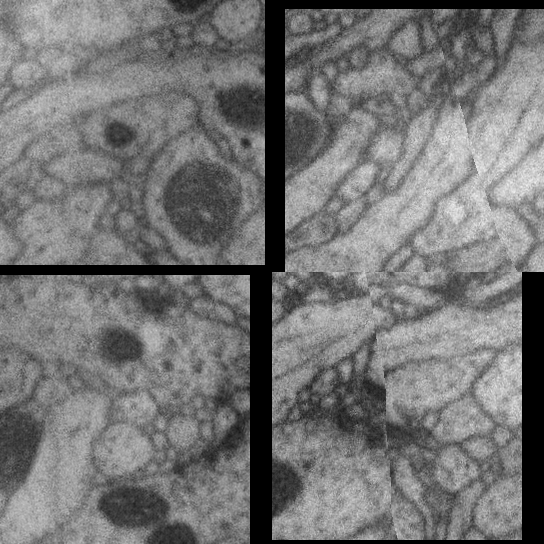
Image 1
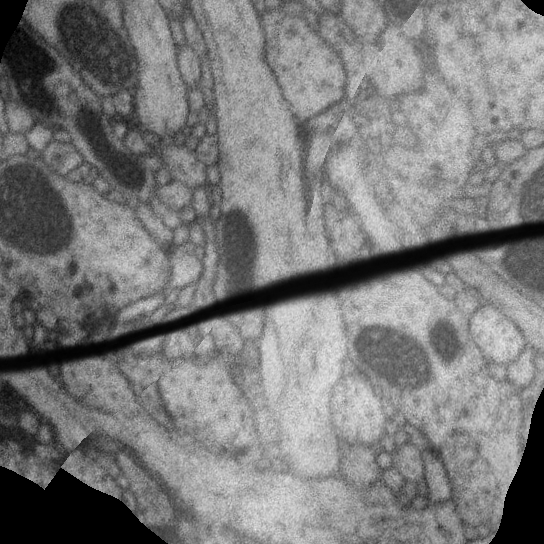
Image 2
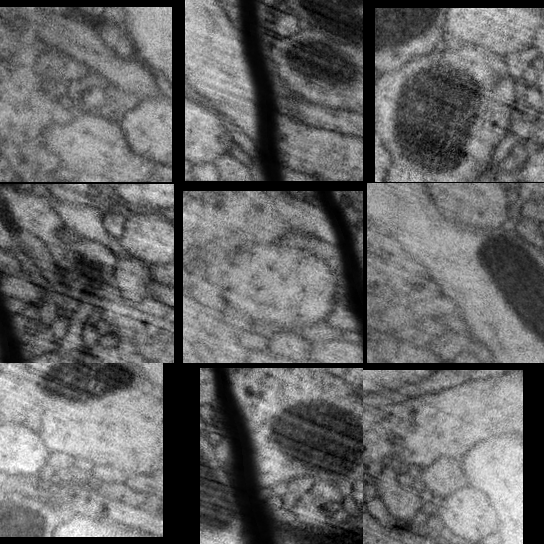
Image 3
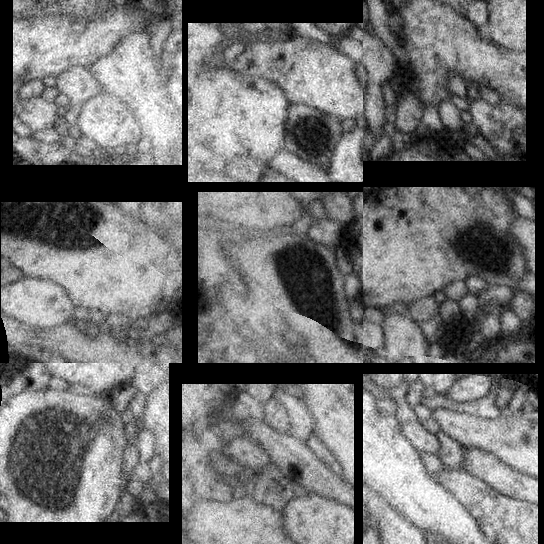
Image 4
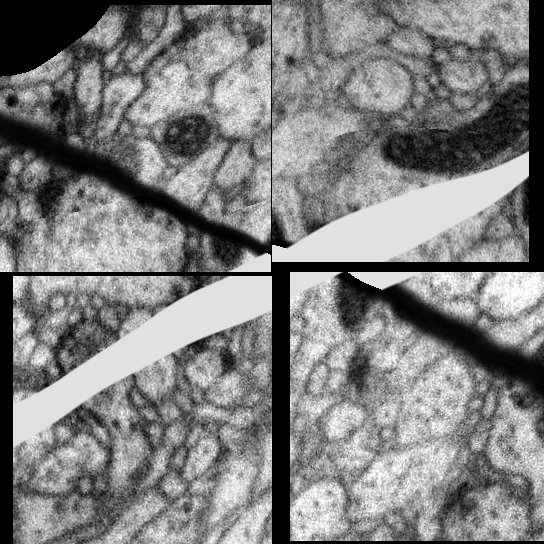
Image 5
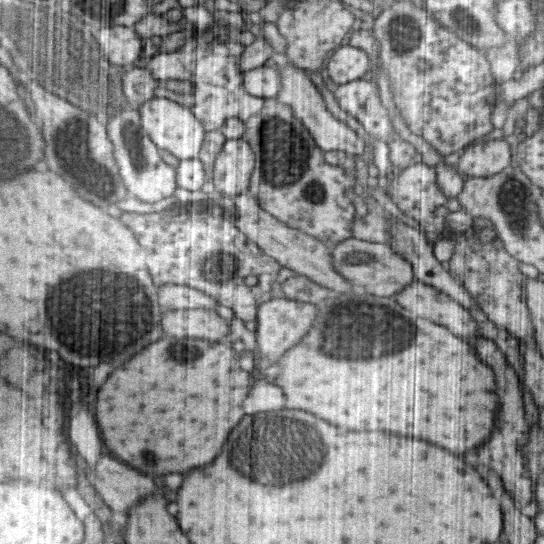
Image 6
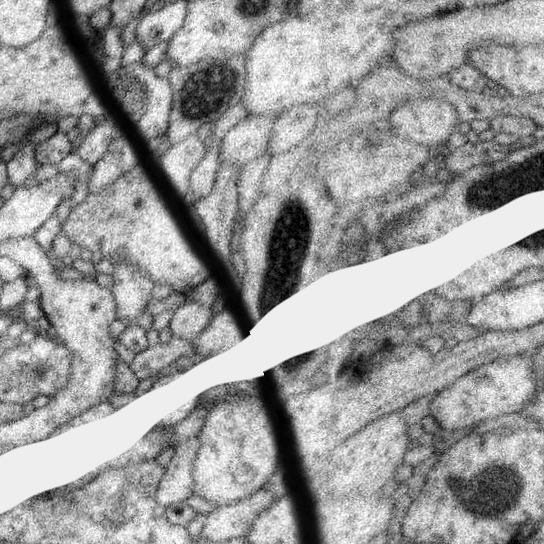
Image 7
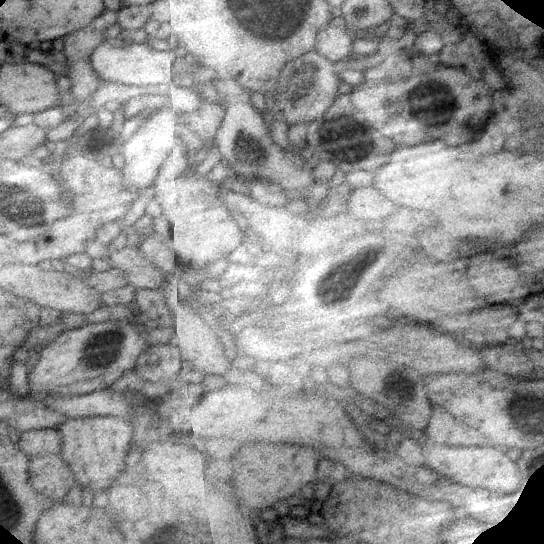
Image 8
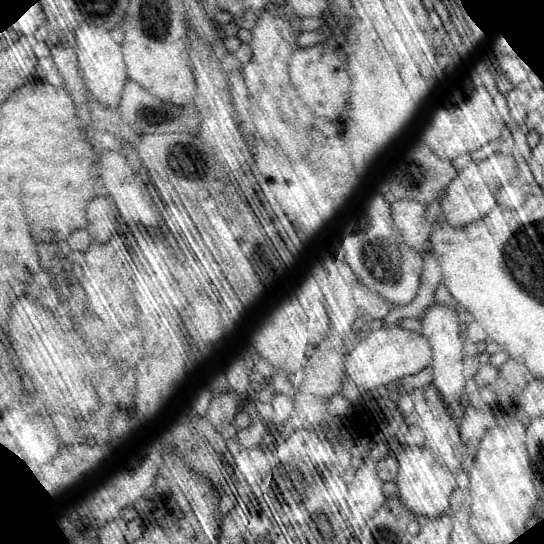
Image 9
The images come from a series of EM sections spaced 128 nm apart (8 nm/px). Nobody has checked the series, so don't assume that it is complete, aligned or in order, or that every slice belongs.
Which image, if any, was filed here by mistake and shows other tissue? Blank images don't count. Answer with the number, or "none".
6

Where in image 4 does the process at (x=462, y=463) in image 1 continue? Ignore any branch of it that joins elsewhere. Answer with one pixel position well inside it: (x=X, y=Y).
(x=358, y=159)

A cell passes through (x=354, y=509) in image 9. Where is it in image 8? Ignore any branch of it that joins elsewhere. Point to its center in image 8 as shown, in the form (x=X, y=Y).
(x=18, y=142)

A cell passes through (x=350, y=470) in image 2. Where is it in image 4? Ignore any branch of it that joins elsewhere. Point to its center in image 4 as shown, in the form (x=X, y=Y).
(x=77, y=84)

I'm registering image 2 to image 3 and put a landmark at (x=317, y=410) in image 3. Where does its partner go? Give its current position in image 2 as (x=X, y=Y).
(x=30, y=240)

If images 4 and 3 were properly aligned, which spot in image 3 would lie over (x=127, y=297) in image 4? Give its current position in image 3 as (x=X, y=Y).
(x=108, y=445)

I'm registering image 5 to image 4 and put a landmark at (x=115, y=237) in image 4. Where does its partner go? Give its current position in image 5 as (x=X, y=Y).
(x=349, y=175)

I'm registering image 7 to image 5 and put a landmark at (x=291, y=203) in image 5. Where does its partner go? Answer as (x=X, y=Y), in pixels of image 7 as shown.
(x=323, y=226)

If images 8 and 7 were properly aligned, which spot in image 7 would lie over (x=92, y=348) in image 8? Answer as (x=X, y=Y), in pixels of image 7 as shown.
(x=222, y=461)

